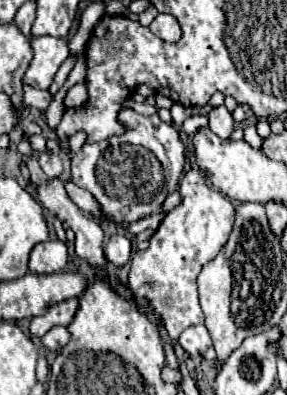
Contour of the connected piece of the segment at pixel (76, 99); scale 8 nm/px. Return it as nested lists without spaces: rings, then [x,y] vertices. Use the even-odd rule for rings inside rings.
[[[76,84],[74,88],[68,90],[68,94],[64,98],[64,104],[66,106],[80,106],[84,100],[86,100],[86,90],[84,90],[82,84]]]

